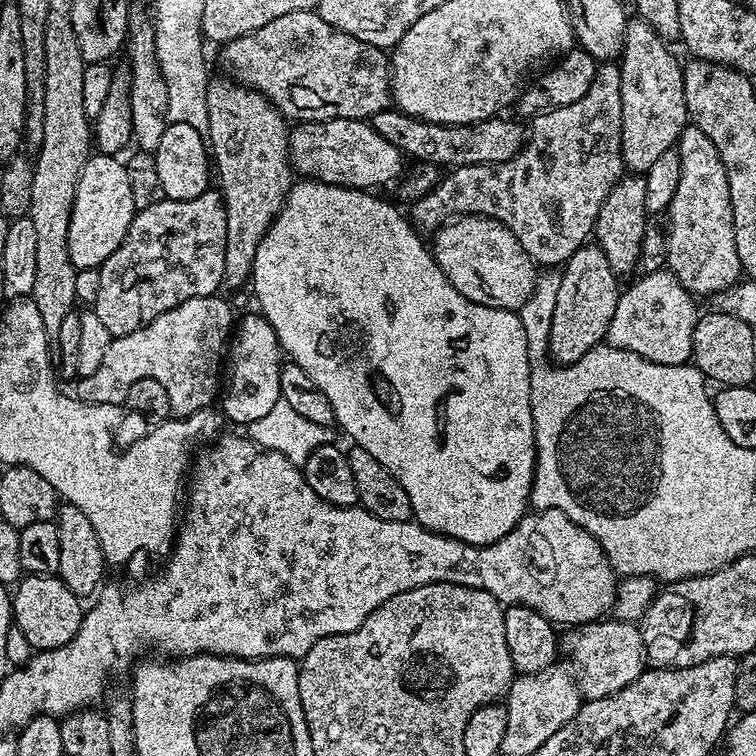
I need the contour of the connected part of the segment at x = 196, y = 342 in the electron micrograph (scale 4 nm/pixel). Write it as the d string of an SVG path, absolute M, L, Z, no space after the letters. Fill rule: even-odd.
M223 295L190 298L174 310L166 310L154 322L150 322L142 330L134 330L134 334L117 336L106 350L106 358L102 358L102 366L94 370L94 374L80 376L75 381L75 395L88 404L123 405L128 398L130 386L142 378L154 378L166 386L166 394L170 398L172 416L179 418L189 416L198 410L209 407L217 399L222 388L222 369L226 364L226 353L234 335L234 316L232 308L223 300Z

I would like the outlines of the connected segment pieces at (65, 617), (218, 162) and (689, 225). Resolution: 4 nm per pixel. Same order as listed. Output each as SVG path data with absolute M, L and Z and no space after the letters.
M25 575L15 585L11 598L14 627L22 630L22 634L26 634L26 642L30 642L33 650L66 646L66 642L70 642L74 638L74 634L78 634L80 624L84 621L85 609L80 608L81 597L74 595L62 583L59 575Z
M213 79L208 86L208 131L207 143L214 157L214 168L220 171L218 191L224 198L226 214L226 266L224 267L223 287L240 288L249 283L254 266L254 254L268 232L272 221L284 208L288 189L294 183L292 165L288 163L289 121L261 92L245 88L231 79Z
M686 126L676 141L682 174L678 190L670 202L668 219L668 261L666 267L680 279L693 297L711 298L733 287L741 279L738 246L734 246L734 226L730 206L730 186L726 182L726 166L710 138L694 126Z

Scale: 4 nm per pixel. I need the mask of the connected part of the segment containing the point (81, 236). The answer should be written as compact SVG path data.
M103 154L89 155L86 166L78 178L74 206L68 231L68 249L72 264L79 269L97 268L122 246L136 217L134 194L130 191L130 174L123 159Z

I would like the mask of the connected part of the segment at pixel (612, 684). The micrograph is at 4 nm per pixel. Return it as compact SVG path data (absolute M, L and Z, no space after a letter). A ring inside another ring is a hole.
M601 618L591 624L579 625L573 632L576 633L568 640L568 656L572 659L570 668L576 684L580 687L580 695L585 701L613 696L618 690L630 686L630 682L634 682L646 670L644 643L640 637L640 629L635 623L615 618Z

